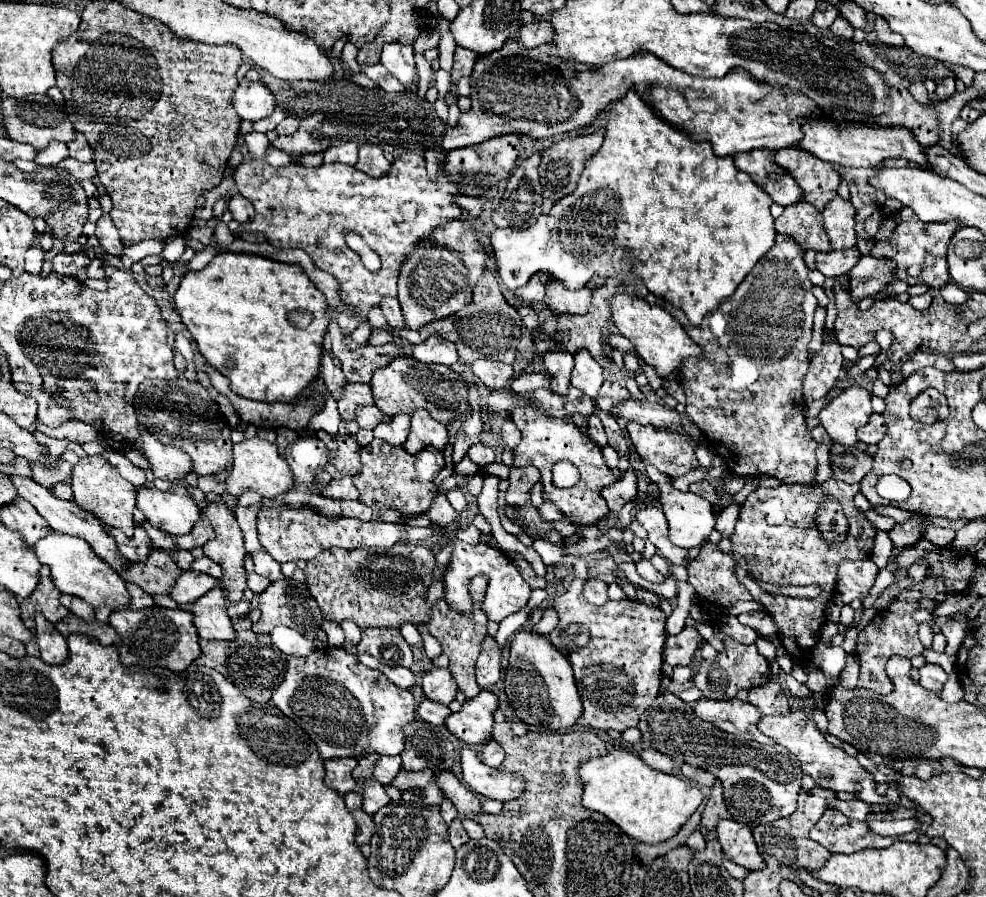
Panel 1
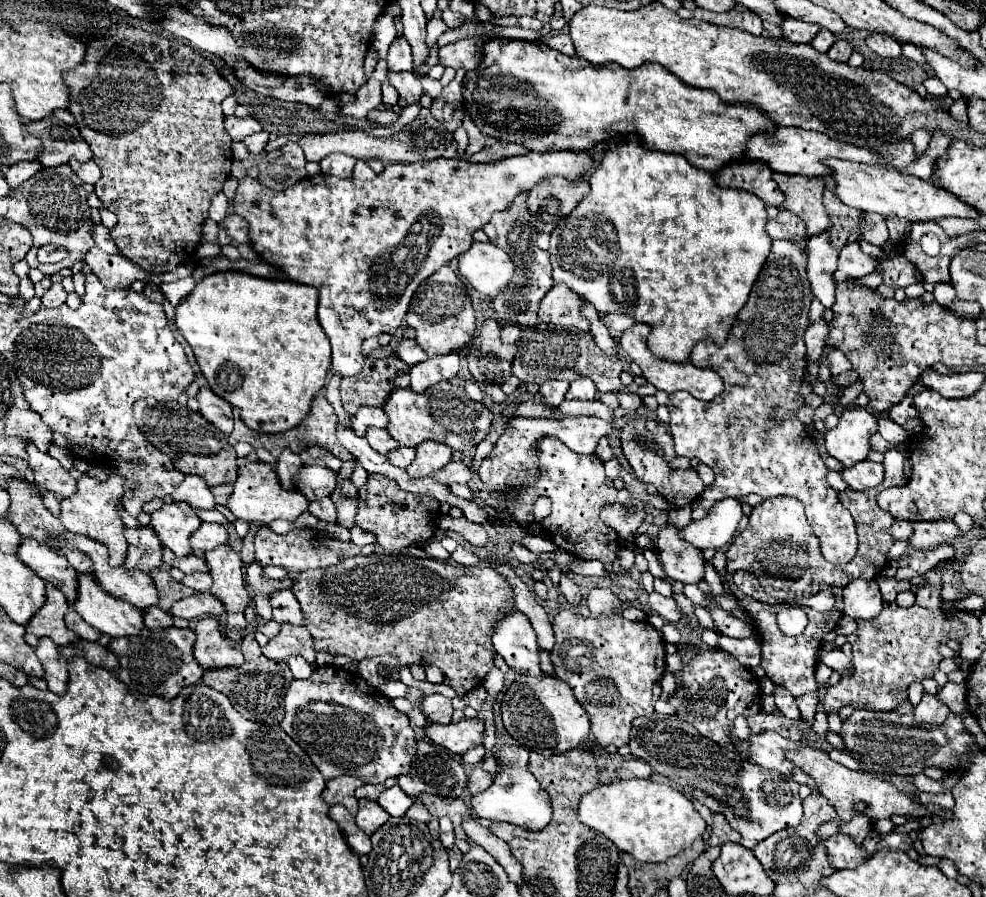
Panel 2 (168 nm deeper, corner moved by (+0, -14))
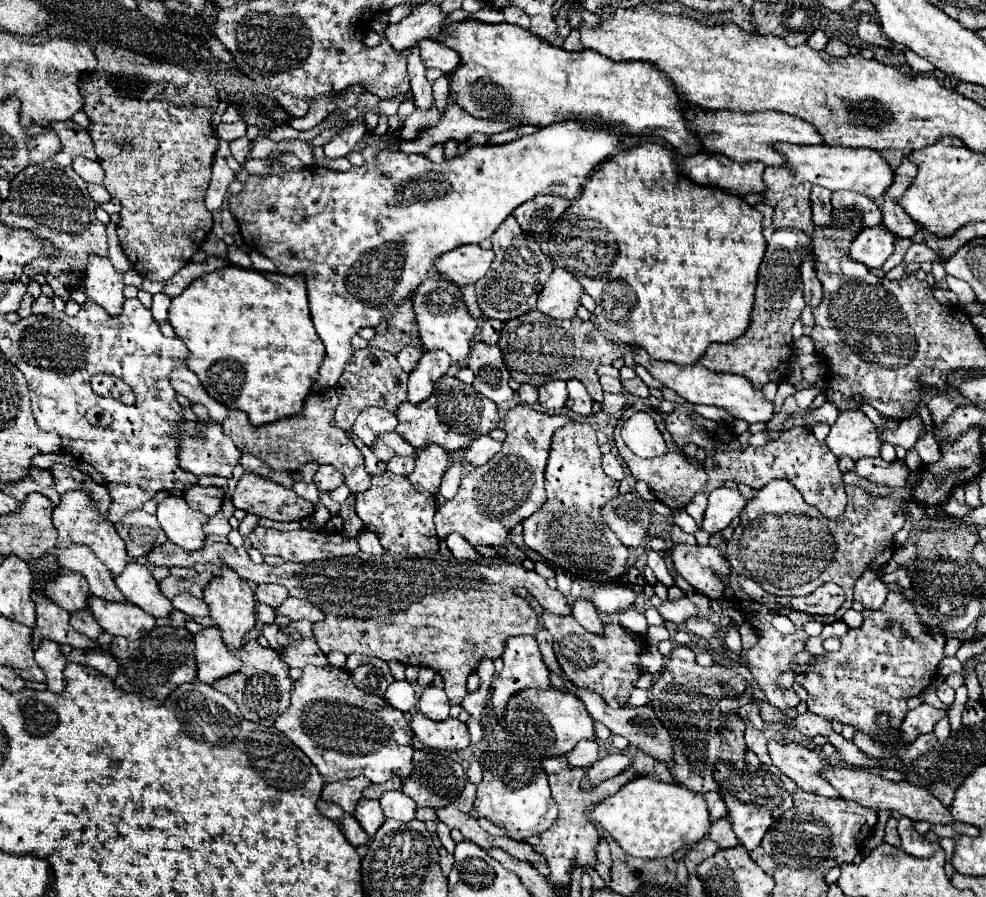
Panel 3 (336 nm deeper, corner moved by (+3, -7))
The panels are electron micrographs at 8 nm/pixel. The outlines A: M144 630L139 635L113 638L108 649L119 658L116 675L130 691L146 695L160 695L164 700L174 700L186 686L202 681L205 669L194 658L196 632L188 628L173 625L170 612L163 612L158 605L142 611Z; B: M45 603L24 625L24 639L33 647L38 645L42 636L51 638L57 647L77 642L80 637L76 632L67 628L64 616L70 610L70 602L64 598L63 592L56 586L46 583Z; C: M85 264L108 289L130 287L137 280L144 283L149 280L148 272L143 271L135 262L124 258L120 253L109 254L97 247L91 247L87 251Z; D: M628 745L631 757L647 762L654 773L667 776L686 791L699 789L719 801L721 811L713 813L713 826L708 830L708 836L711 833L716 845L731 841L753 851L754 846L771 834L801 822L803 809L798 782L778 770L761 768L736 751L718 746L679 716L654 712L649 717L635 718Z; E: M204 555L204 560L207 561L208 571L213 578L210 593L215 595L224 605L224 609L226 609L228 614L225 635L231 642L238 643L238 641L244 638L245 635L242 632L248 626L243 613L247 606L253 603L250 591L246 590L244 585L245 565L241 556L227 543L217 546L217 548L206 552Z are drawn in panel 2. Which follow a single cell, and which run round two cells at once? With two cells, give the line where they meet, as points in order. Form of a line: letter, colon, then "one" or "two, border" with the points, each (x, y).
A: two, border (172, 625), (160, 628), (144, 627)
B: one
C: one
D: two, border (720, 812), (739, 834), (740, 842)
E: one

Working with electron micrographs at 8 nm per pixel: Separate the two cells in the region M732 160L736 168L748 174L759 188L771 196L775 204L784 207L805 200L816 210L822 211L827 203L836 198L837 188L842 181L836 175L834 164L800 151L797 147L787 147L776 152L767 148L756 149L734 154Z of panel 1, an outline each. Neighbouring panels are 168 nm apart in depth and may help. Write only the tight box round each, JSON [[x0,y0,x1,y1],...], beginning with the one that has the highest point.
[[774,147,841,210],[732,148,803,206]]

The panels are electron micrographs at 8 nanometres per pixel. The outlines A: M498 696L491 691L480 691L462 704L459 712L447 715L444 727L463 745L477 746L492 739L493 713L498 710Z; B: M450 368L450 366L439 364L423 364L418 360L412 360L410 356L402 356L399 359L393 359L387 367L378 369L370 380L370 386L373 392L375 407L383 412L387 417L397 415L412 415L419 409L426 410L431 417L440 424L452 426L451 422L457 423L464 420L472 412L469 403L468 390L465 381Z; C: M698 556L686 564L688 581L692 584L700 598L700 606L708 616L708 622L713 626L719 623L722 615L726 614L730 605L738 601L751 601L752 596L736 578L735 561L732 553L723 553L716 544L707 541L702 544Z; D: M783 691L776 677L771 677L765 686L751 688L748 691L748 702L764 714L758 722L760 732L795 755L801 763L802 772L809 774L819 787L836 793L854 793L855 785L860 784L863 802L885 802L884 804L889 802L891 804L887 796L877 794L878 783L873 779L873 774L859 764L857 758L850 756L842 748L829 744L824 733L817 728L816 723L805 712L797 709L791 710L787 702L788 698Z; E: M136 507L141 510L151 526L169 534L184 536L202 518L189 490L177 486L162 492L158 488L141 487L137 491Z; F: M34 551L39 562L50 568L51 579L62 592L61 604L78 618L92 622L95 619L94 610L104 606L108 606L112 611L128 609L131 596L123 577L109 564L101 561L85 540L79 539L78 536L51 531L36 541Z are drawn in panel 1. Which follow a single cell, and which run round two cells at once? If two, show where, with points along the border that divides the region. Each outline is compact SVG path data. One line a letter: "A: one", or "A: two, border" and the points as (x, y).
A: one
B: one
C: one
D: two, border (791, 710), (785, 715), (781, 713), (764, 715)
E: one
F: two, border (62, 594), (75, 595), (86, 601), (94, 609)

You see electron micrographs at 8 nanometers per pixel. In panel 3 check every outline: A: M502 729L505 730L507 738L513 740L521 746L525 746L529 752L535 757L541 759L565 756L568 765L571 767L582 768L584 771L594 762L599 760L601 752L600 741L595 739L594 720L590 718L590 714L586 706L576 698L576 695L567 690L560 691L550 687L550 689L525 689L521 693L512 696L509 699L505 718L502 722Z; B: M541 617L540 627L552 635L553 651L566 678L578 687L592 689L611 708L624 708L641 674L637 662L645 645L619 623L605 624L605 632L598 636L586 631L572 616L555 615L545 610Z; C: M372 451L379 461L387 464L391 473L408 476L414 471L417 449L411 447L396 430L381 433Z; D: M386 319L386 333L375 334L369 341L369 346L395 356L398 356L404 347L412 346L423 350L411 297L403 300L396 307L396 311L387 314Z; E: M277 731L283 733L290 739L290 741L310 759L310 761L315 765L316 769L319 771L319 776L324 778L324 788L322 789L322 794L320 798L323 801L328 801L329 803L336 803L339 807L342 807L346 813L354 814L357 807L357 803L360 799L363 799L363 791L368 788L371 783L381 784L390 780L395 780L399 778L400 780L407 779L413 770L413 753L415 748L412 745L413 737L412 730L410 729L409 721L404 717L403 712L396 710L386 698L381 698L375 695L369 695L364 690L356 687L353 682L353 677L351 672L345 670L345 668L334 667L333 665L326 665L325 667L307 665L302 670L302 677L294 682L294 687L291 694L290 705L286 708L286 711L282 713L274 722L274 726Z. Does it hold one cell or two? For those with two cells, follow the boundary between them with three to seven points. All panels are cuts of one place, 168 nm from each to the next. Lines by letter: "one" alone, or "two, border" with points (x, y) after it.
A: two, border (595, 739), (582, 739), (564, 755)
B: one
C: two, border (414, 459), (397, 455), (387, 464)
D: one
E: two, border (371, 782), (367, 778), (359, 776), (325, 783)

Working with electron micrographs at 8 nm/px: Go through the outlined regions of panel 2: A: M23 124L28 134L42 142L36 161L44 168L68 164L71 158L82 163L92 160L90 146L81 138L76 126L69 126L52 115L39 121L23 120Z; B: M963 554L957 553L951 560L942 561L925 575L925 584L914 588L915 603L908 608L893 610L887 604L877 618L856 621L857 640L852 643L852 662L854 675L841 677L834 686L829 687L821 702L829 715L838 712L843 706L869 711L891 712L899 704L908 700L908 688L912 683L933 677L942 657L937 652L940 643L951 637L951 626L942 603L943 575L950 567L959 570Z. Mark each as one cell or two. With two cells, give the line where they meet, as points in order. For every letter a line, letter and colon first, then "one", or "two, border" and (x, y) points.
A: one
B: one

